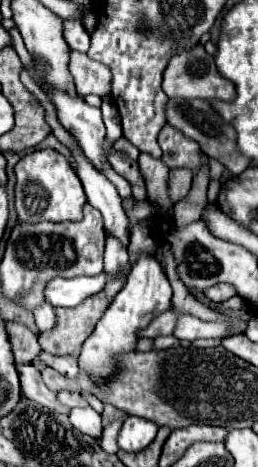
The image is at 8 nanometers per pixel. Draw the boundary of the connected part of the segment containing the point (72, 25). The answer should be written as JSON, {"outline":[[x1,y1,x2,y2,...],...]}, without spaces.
{"outline":[[64,19,64,39,70,45,70,49,86,53,90,47,90,35,82,27,80,19]]}

